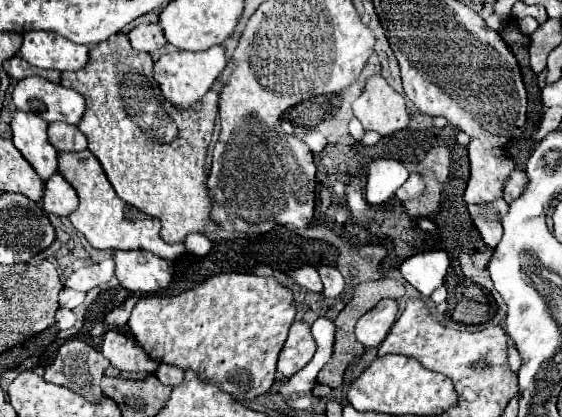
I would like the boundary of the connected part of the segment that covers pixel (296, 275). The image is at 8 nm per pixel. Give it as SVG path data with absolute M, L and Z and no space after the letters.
M312 265L301 266L297 270L289 270L287 276L297 284L297 286L303 286L311 292L321 292L323 290L323 284L321 284L321 278L315 267Z

